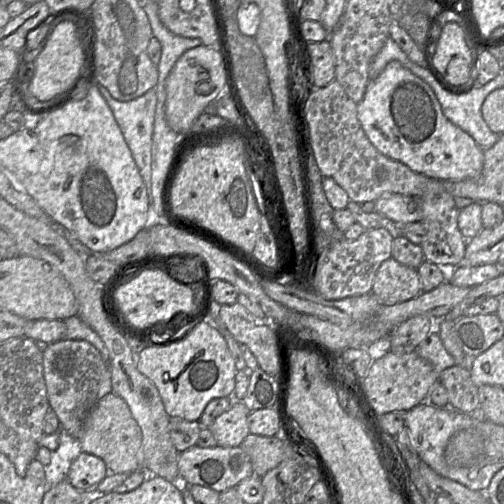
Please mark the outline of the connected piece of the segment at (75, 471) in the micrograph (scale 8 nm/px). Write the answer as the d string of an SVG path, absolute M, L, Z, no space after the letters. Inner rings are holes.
M84 451L73 461L67 475L68 481L80 491L94 489L105 477L105 462Z

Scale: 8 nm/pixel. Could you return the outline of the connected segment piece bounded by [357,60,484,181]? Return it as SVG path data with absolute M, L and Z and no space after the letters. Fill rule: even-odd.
M397 60L390 61L386 65L385 69L382 71L382 73L375 80L370 80L363 99L359 103L357 103L357 115L367 137L380 153L388 156L393 160L405 164L416 173L420 173L429 178L434 178L443 181L445 180L461 181L466 179L477 178L482 172L484 165L484 150L481 149L480 146L478 146L476 141L467 132L465 132L460 127L453 124L444 115L441 105L432 88L424 80L413 74L409 69L404 67Z

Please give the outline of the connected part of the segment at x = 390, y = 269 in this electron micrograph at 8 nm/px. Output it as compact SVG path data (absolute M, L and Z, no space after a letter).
M390 257L379 266L371 293L383 305L395 305L415 298L421 293L417 269L403 265Z

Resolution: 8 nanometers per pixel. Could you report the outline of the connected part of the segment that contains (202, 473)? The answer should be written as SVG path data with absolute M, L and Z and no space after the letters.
M194 445L179 452L178 470L189 484L198 484L218 492L236 486L240 481L254 473L249 456L240 446L226 447L219 445L205 448Z

